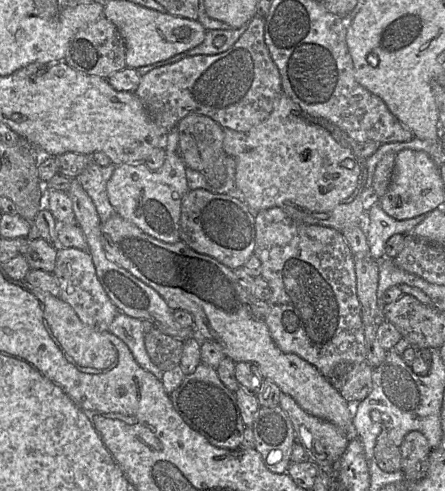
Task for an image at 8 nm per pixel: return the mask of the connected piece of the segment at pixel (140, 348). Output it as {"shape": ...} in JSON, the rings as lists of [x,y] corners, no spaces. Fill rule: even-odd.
{"shape":[[[118,311],[118,314],[112,321],[108,331],[127,345],[134,356],[134,359],[143,369],[152,373],[161,381],[163,371],[152,362],[145,348],[142,320],[130,317],[125,313]]]}

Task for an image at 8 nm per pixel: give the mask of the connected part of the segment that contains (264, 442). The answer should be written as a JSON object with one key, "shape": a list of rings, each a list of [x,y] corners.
{"shape":[[[260,406],[252,430],[254,449],[261,454],[266,467],[274,473],[286,473],[296,442],[296,433],[287,413],[280,406]]]}

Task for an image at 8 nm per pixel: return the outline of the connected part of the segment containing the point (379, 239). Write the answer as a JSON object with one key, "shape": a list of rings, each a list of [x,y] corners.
{"shape":[[[379,203],[374,204],[367,212],[365,221],[369,256],[377,262],[383,259],[387,240],[395,234],[411,234],[425,216],[420,215],[407,220],[396,220],[389,216]]]}

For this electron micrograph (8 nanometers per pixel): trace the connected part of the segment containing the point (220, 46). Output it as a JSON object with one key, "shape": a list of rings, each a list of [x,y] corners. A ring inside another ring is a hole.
{"shape":[[[250,22],[244,23],[240,28],[236,30],[206,30],[204,41],[195,48],[192,48],[183,53],[179,53],[173,57],[166,60],[156,62],[147,66],[142,66],[137,70],[138,74],[143,76],[150,70],[161,67],[170,63],[177,62],[184,57],[201,55],[215,55],[228,50],[246,31]]]}

